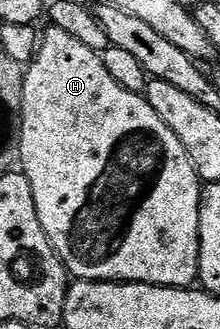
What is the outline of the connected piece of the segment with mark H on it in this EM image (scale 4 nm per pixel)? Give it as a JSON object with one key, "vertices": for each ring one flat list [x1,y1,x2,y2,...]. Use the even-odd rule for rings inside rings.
{"vertices":[[49,26,42,35,41,42,35,59,27,64,24,72,25,93,23,110,18,115,20,120,20,132,18,138,20,141,20,150,22,157,25,159,25,171,23,175,30,181,30,185,34,189,34,205,38,209,38,217,42,221,42,229,46,229,48,240,52,242,52,247,60,254,60,260,68,268,69,276,75,277,80,281,111,281,113,283,149,283,155,287,183,287,191,288,200,277,200,197,202,194,202,180,196,171,196,166,192,163,192,159,186,153,186,149,182,145,180,138,168,128,162,121,162,117,158,117,158,113,154,113,154,109,148,104,144,95,135,95,126,89,122,89,122,85,118,85,118,81,114,81,114,77,110,77,110,73,106,73,106,65,103,58,97,52,86,49,86,45,82,45,82,41,74,41,74,37,70,37,70,33,66,33,66,29,61,27]]}

